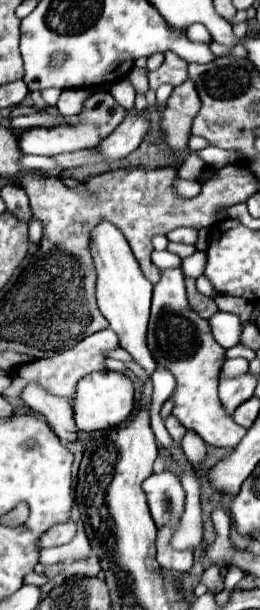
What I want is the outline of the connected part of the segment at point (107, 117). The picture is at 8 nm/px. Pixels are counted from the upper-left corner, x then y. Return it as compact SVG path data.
M96 91L84 105L84 111L80 113L78 125L62 125L62 127L32 127L18 133L18 149L22 155L60 155L70 153L78 149L92 149L102 141L106 135L110 135L124 119L126 109L122 109L114 97L108 91Z

